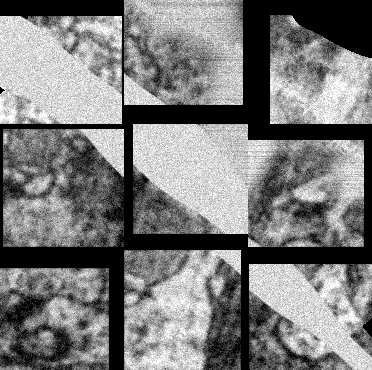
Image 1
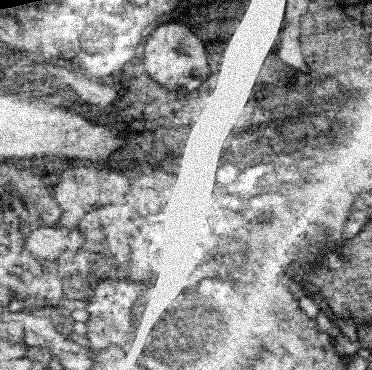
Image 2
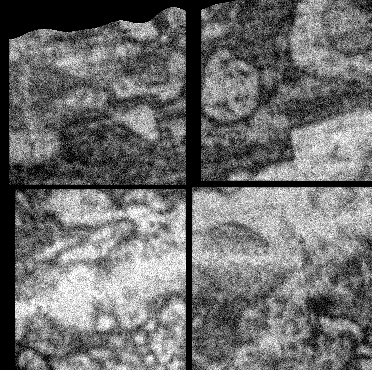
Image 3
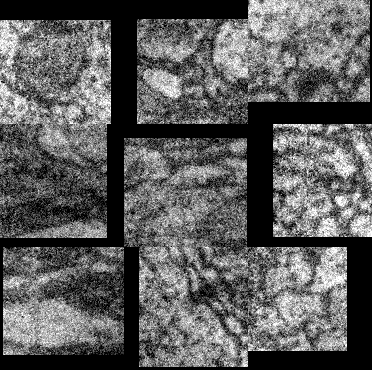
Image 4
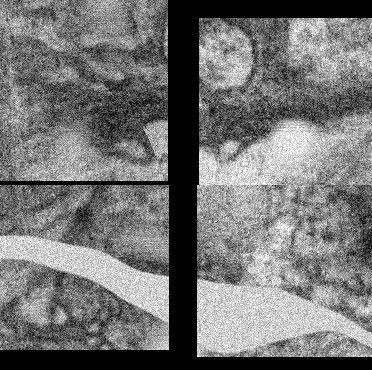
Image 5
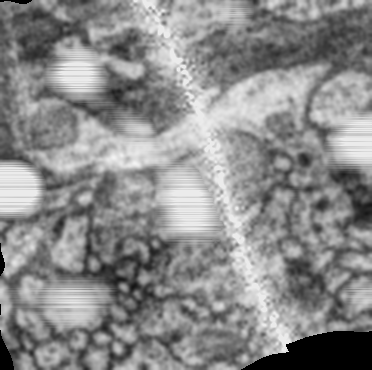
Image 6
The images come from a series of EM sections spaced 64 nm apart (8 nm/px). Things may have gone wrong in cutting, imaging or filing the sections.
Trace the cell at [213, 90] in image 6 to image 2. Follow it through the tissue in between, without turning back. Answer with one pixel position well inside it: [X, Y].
[228, 173]

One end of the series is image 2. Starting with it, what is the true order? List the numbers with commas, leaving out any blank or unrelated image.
2, 4, 1, 3, 5, 6

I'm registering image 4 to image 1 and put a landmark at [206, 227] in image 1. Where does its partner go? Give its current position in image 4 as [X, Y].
[204, 187]

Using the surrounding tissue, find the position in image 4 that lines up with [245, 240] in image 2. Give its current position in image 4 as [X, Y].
[251, 53]

